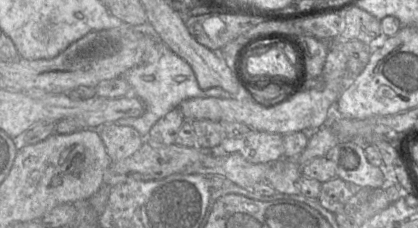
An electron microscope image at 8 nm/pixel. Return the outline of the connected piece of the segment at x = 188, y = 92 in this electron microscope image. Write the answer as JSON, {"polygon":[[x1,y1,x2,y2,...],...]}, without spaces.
{"polygon":[[146,36,146,62,129,69,123,77,131,87,131,94,143,101,145,112,140,117,119,119,115,124,134,128,144,139,148,137,152,126,159,119,168,112,177,109,179,104,186,99,232,97,220,87,201,89,189,64,157,39,156,36]]}

